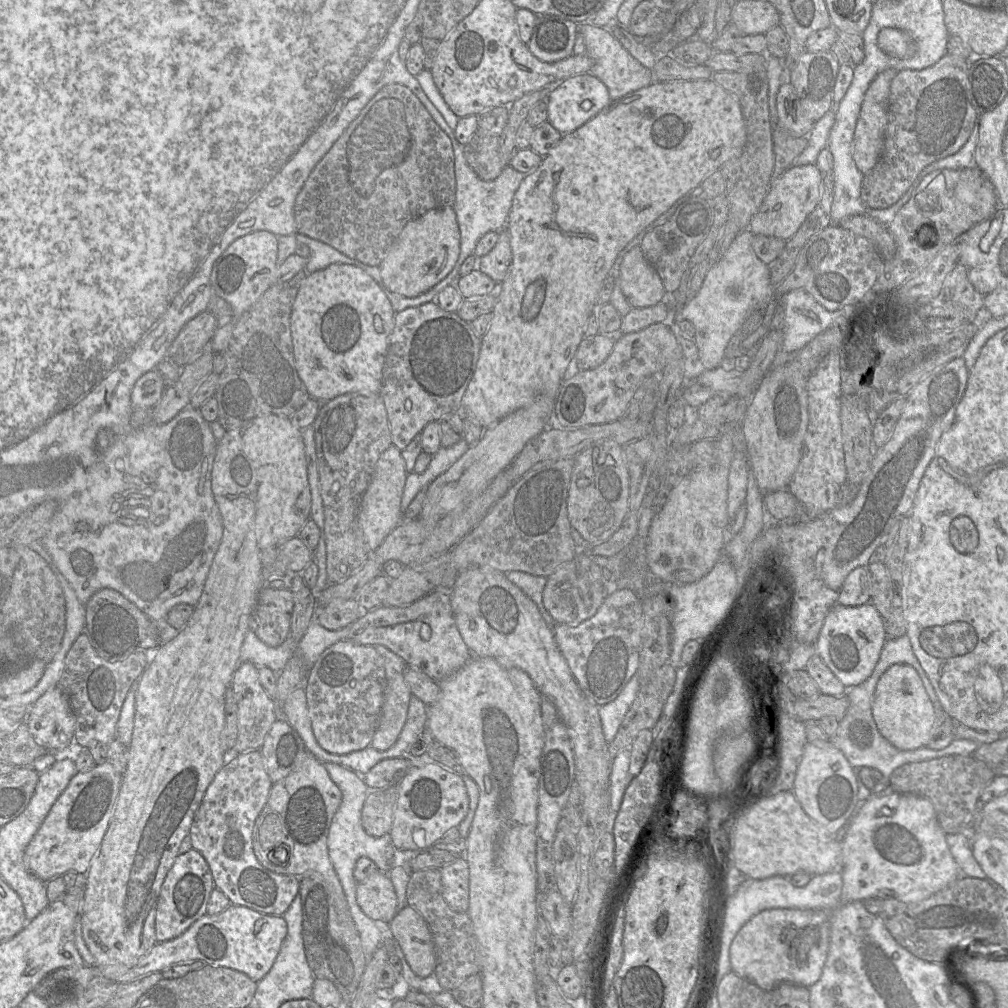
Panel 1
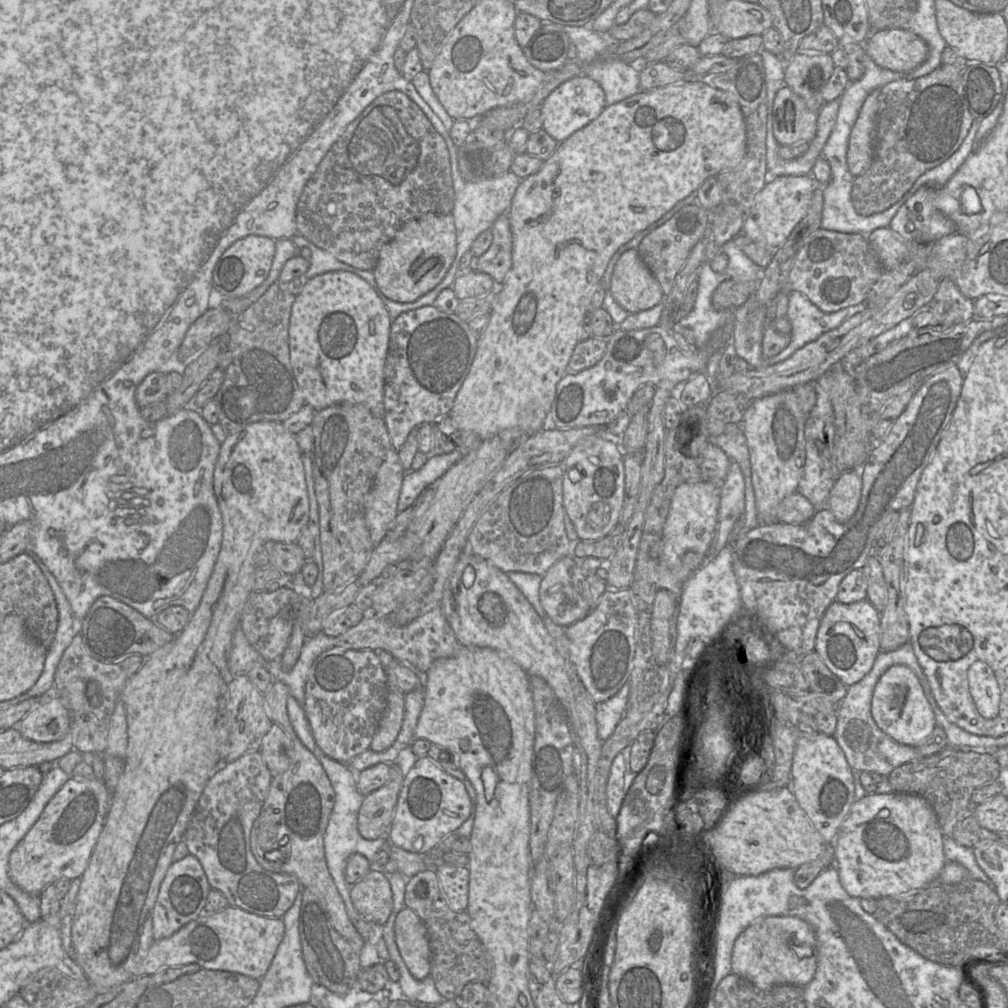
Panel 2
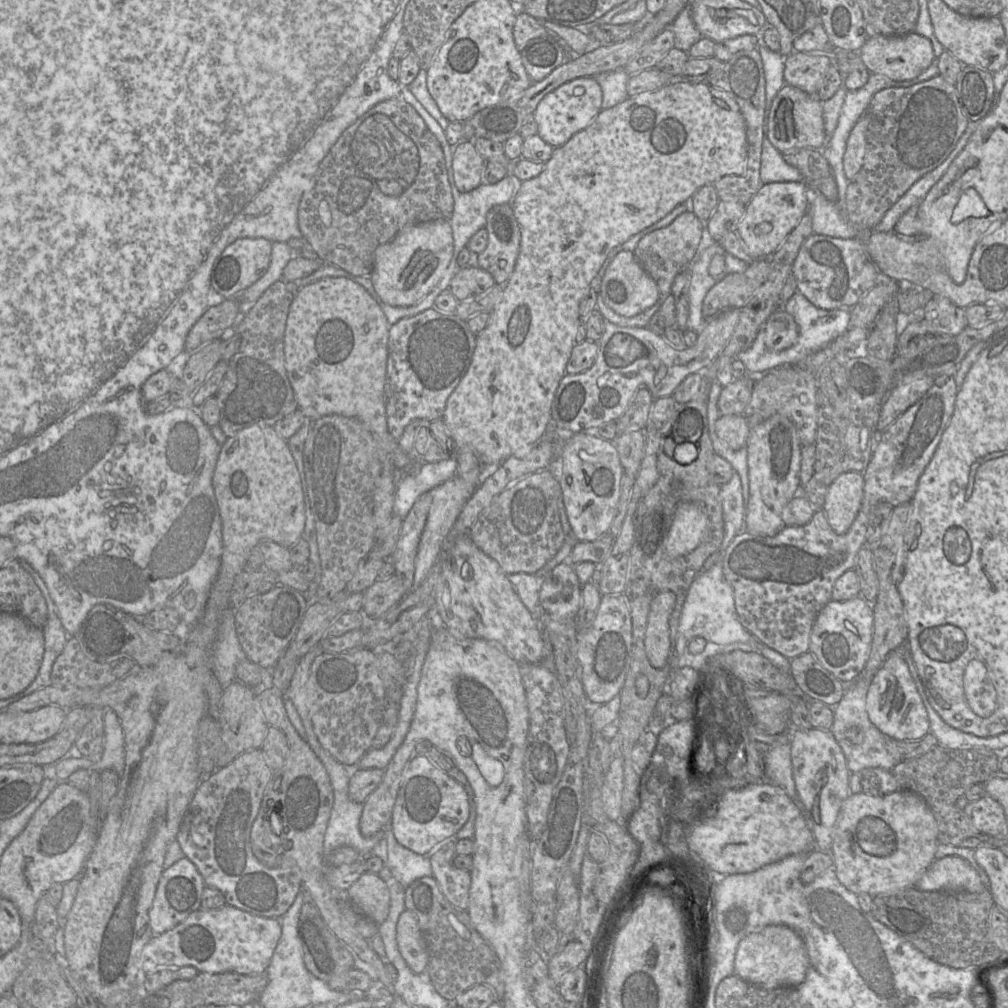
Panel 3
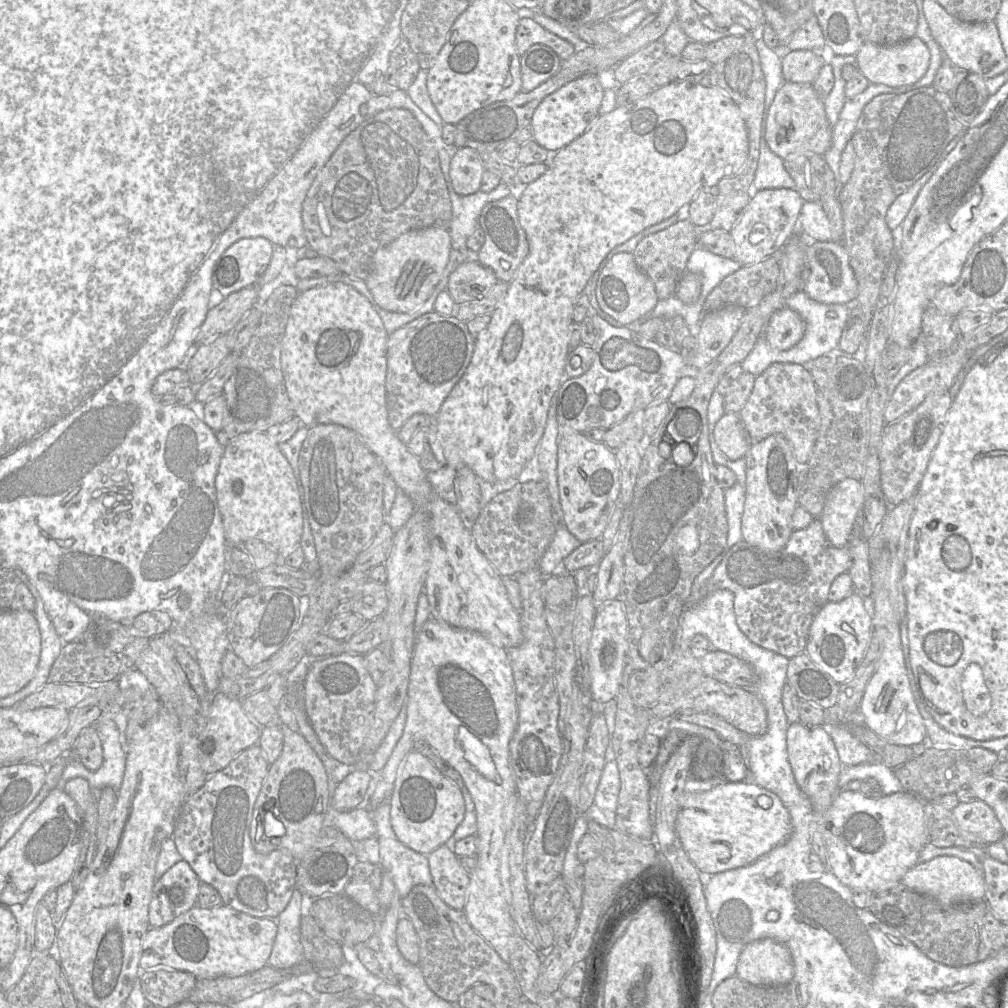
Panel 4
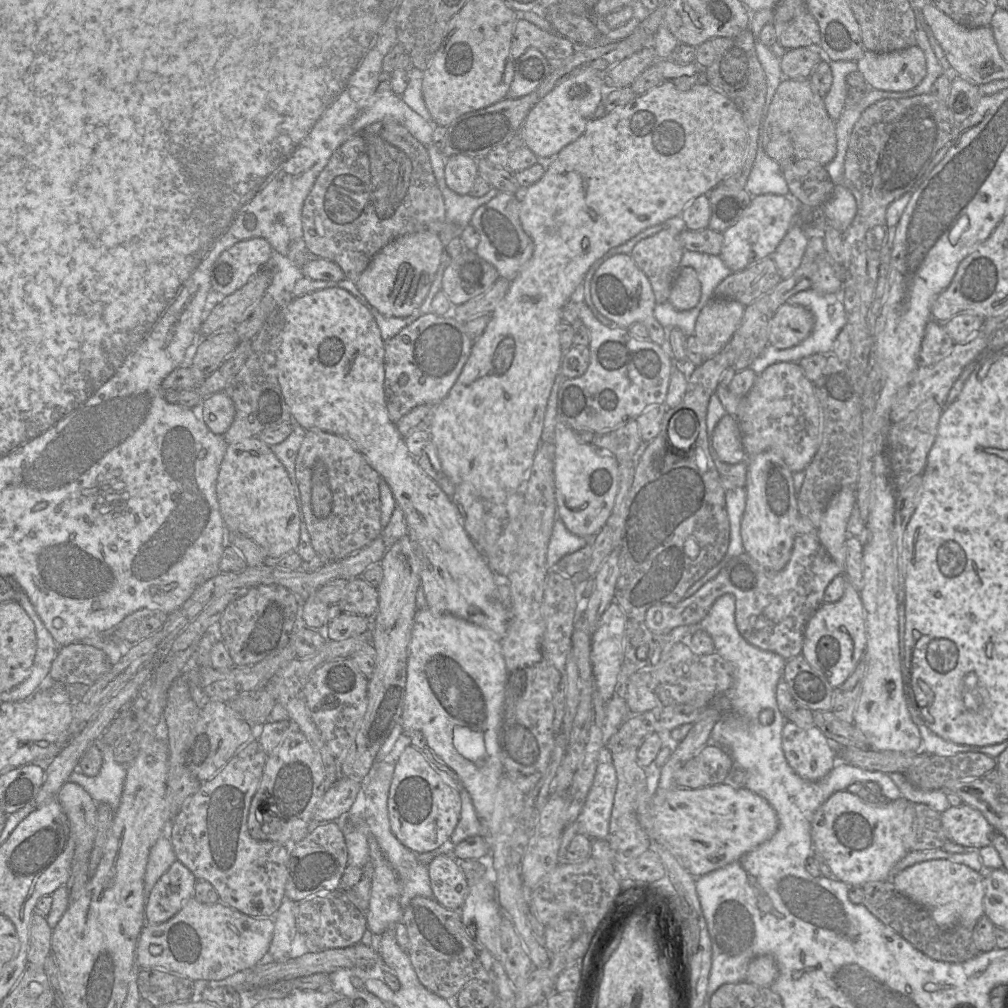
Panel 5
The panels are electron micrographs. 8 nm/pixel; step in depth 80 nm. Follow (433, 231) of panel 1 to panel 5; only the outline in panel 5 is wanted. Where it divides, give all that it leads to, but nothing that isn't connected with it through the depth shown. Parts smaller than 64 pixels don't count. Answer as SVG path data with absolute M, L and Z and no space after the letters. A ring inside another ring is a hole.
M421 231L398 237L383 247L358 276L359 292L381 314L408 317L425 300L436 272L444 258L444 245L438 233Z

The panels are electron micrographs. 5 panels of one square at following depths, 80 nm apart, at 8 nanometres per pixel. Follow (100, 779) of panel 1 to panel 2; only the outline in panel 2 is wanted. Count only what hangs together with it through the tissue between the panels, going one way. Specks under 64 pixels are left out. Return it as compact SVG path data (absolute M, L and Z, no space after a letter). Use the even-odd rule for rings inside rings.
M70 777L11 852L11 880L23 891L40 895L46 886L60 879L81 878L103 828L110 802L111 792L103 780Z

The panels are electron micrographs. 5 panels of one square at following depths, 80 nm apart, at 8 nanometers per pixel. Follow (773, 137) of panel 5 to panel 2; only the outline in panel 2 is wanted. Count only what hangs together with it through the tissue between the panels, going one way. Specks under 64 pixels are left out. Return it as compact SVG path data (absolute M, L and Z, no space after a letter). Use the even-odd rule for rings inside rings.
M787 85L777 92L773 103L773 134L780 146L791 146L796 143L811 143L817 133L818 113L810 110L803 98Z

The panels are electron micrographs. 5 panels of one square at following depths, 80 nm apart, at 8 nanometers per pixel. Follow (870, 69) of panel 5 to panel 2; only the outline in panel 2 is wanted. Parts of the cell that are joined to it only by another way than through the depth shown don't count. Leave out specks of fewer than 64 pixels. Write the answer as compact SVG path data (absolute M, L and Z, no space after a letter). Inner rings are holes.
M903 28L873 31L862 44L866 54L877 65L900 73L920 66L929 50L922 38Z

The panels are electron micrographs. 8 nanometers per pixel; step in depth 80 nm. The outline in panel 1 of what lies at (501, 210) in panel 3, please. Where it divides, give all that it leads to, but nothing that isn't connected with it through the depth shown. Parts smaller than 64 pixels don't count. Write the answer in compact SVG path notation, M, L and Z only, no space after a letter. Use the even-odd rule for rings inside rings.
M507 229L495 232L499 232L499 239L494 248L481 258L480 271L496 283L502 283L512 262L512 248Z

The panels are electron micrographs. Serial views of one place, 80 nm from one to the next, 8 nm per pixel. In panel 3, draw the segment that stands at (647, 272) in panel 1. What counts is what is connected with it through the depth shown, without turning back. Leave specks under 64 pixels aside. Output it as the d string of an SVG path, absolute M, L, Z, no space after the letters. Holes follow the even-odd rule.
M622 251L614 257L602 279L600 295L609 308L625 317L636 316L651 308L661 296L656 282L643 269L632 251Z

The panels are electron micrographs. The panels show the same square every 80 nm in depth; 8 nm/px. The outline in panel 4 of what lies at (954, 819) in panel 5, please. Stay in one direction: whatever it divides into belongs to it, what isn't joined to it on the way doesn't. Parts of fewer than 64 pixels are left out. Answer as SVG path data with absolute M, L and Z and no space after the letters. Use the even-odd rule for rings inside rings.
M982 800L959 803L952 809L952 814L957 826L975 845L987 846L1005 836L994 811Z

